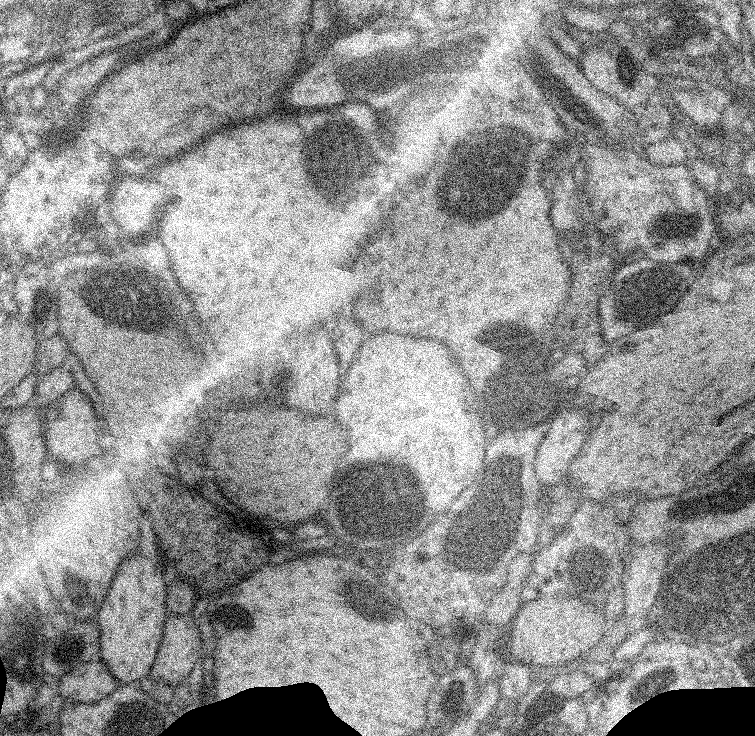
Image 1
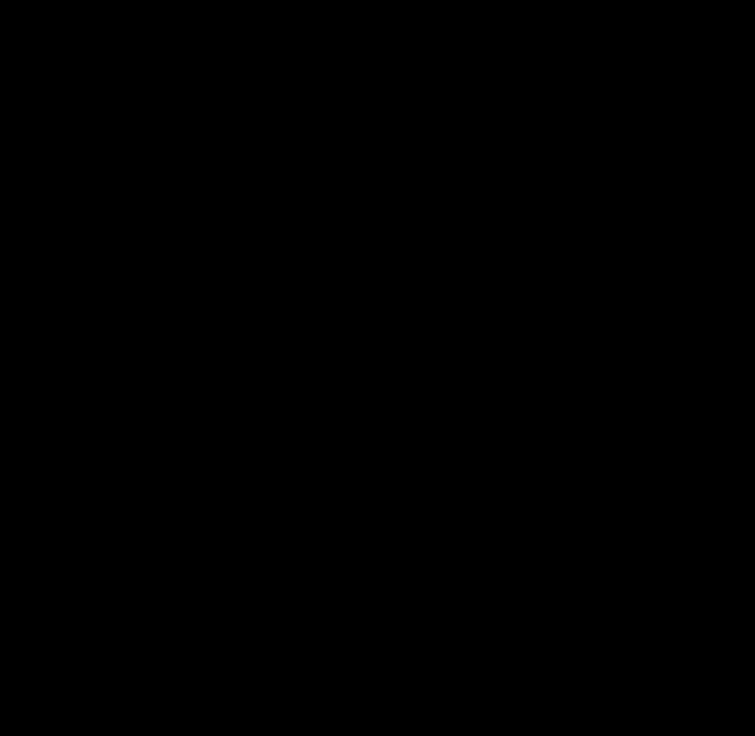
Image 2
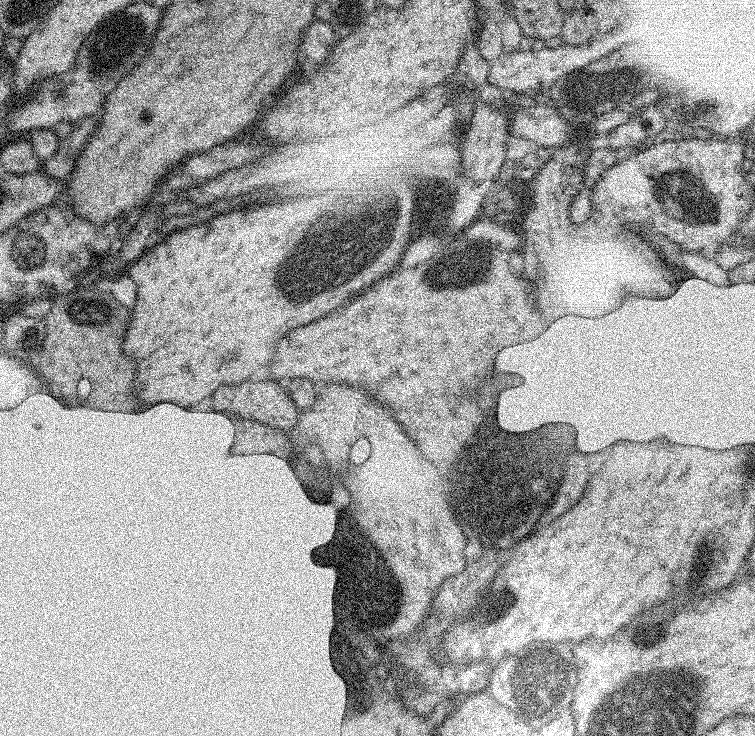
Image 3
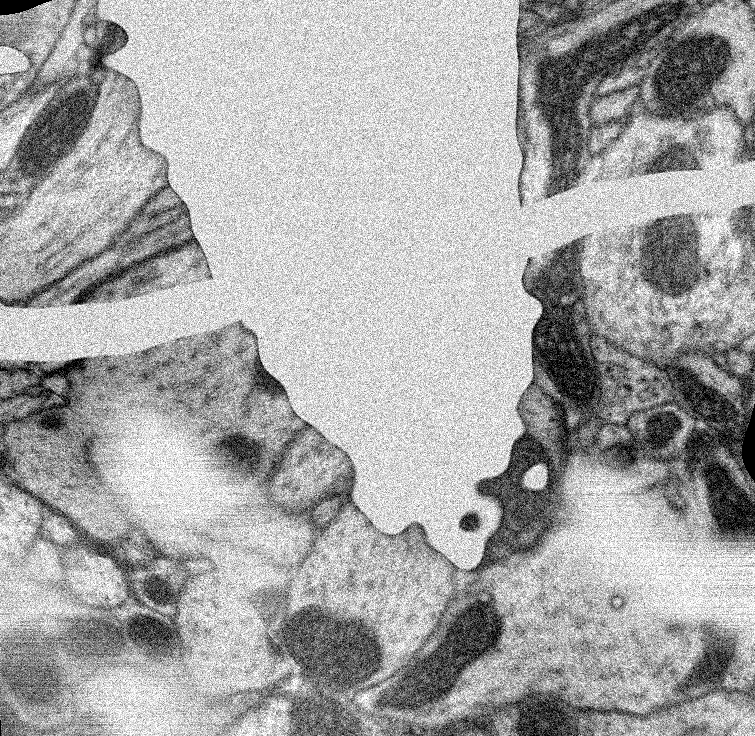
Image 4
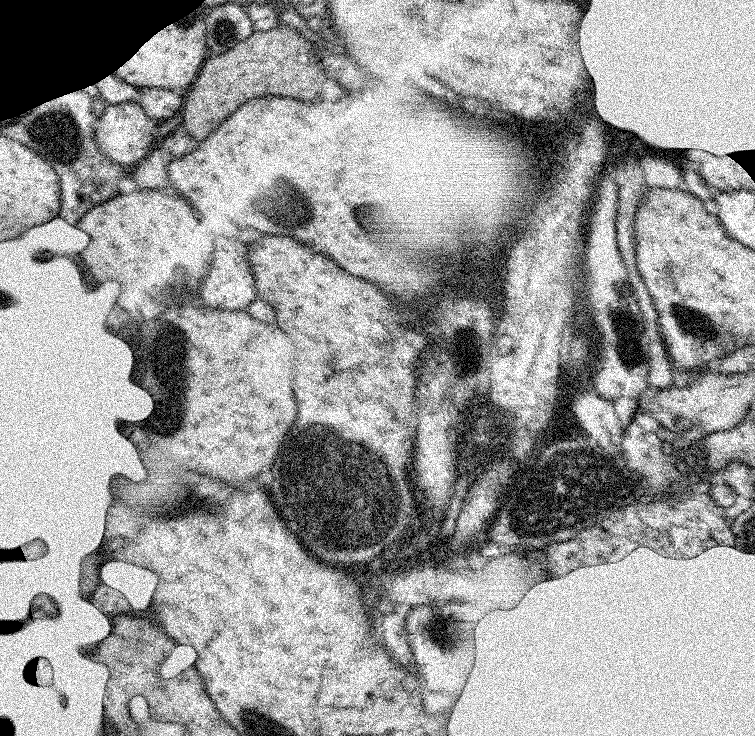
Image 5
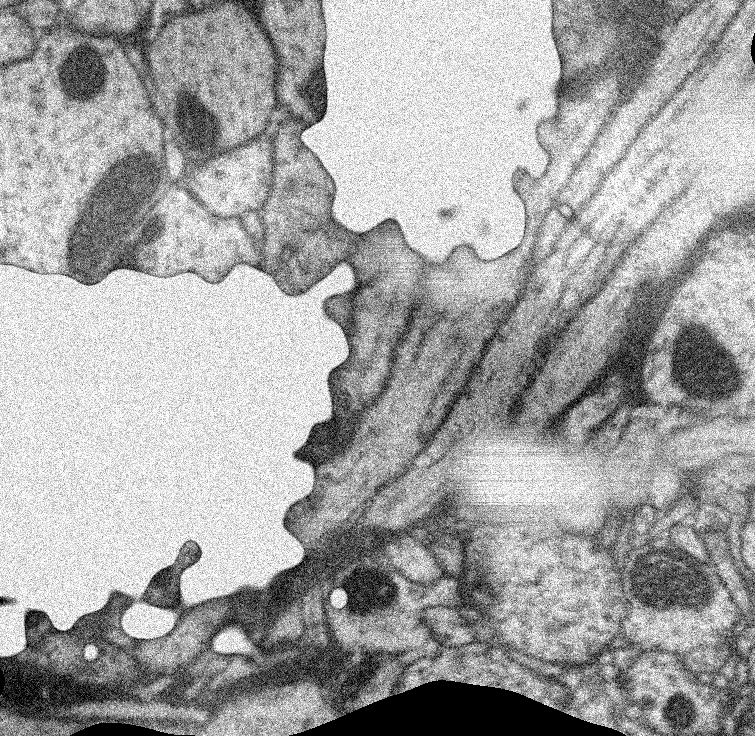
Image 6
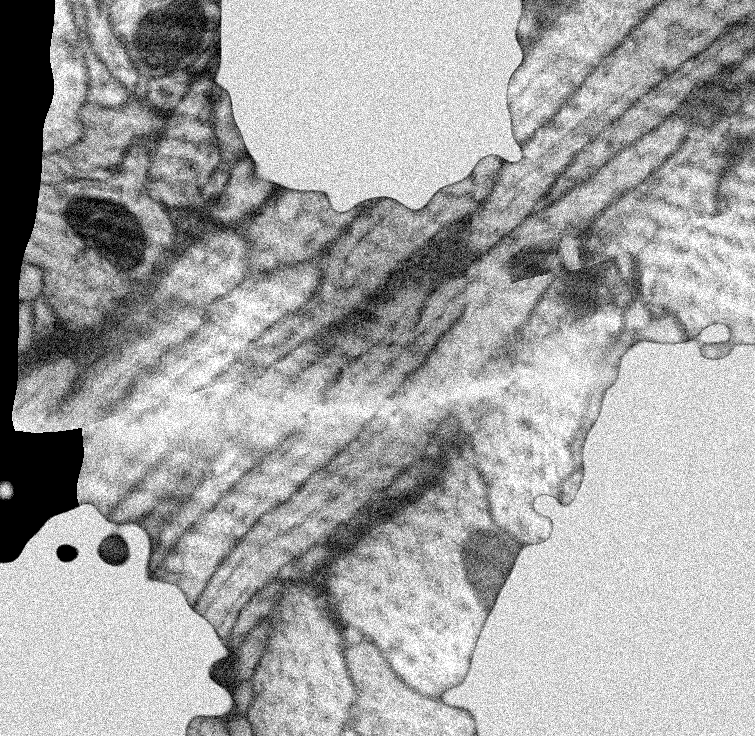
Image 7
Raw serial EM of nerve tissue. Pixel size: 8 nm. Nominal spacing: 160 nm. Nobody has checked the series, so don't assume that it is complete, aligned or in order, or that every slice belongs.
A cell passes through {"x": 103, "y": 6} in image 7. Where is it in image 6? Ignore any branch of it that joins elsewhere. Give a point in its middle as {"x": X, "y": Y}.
{"x": 686, "y": 540}

